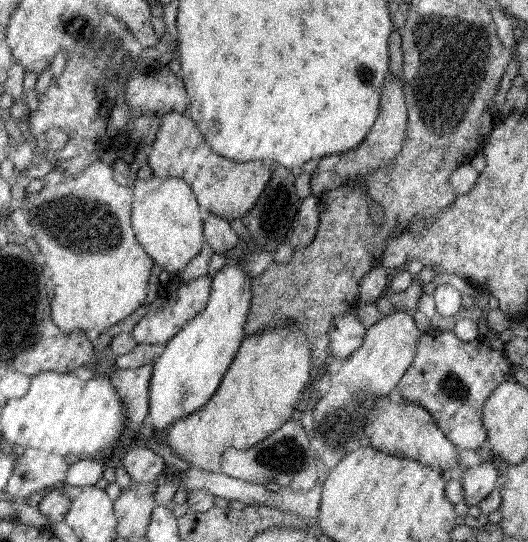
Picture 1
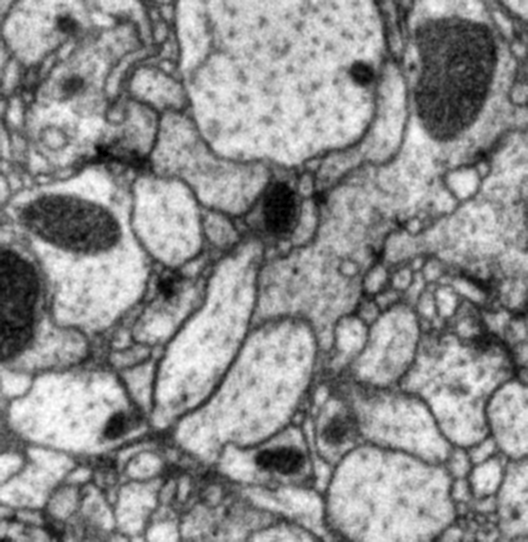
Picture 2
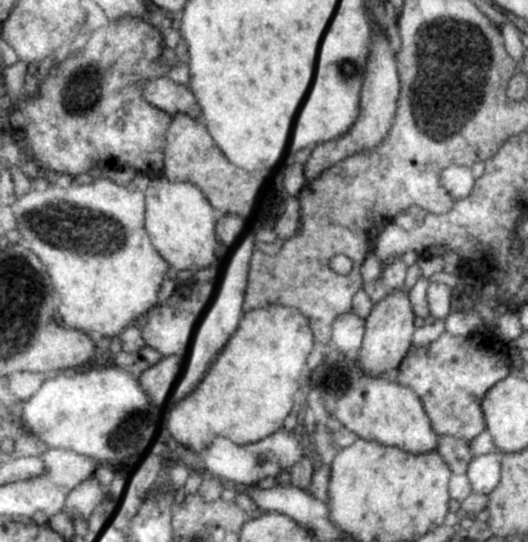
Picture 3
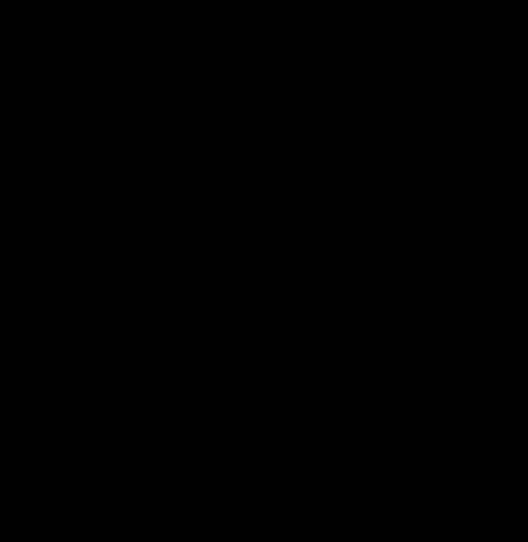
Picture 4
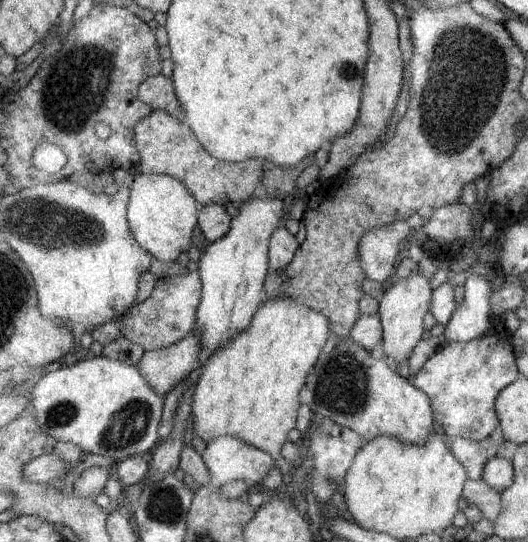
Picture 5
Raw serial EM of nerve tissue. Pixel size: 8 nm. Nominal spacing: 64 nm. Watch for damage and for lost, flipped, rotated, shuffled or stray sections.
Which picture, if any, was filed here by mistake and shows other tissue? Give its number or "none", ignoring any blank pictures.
none

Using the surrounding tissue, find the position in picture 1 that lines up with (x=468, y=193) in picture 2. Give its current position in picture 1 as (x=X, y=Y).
(x=468, y=193)

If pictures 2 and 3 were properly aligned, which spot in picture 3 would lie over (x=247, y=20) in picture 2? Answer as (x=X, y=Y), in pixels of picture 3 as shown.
(x=259, y=25)

